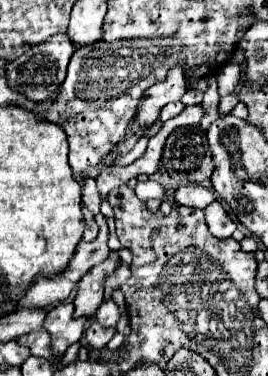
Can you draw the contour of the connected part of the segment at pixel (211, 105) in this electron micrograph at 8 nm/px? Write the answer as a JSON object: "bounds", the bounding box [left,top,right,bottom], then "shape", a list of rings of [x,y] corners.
{"bounds":[199,75,221,131],"shape":[[[215,75],[207,77],[207,83],[209,83],[209,87],[207,87],[207,91],[205,91],[205,99],[203,99],[203,103],[201,103],[203,109],[205,109],[205,117],[201,119],[199,124],[203,127],[203,131],[207,131],[209,125],[221,117],[221,115],[217,113],[217,109],[219,109],[219,93],[217,93],[217,81],[215,81]]]}

